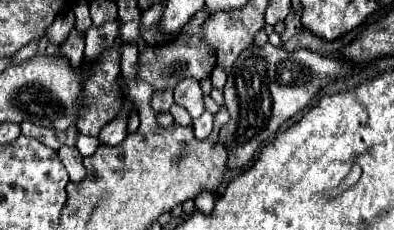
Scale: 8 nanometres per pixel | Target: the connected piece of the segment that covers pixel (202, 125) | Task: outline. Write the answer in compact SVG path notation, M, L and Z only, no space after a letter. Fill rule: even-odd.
M205 110L199 118L193 120L193 130L195 130L195 136L197 136L199 140L207 138L209 132L211 132L211 128L213 128L213 114L207 112L207 110Z

